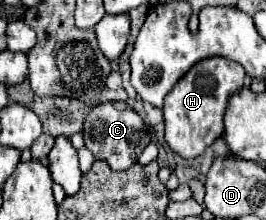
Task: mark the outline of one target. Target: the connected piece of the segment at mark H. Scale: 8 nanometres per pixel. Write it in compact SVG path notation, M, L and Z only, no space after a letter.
M204 59L174 85L164 99L162 111L166 121L166 143L176 155L194 159L224 133L224 113L228 101L242 87L244 77L246 73L238 67L238 63L230 63L228 59Z

